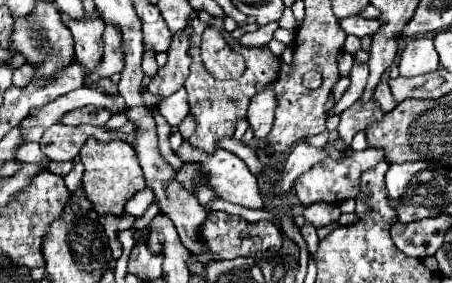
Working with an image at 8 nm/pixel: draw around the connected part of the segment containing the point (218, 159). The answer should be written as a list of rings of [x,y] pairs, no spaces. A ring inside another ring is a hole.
[[[183,141],[177,155],[179,155],[181,161],[199,161],[203,165],[203,173],[209,177],[209,185],[215,189],[215,193],[221,199],[225,199],[229,203],[243,205],[247,209],[265,209],[265,201],[263,201],[263,195],[261,195],[261,191],[257,187],[257,179],[251,175],[247,165],[237,155],[233,155],[229,151],[223,151],[223,149],[219,149],[213,155],[207,155],[207,153],[203,153],[199,149],[195,151],[195,147],[191,147],[187,141]]]

